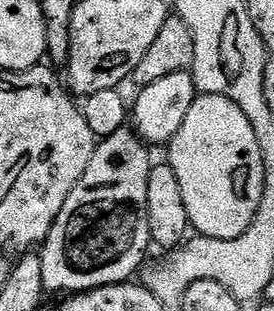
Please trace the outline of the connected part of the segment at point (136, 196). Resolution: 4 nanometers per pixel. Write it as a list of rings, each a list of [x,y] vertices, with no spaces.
[[[129,127],[98,140],[95,155],[91,155],[91,163],[87,163],[87,171],[83,171],[83,179],[79,179],[79,183],[75,183],[75,191],[67,195],[63,211],[59,211],[47,239],[39,249],[43,263],[43,283],[50,294],[72,295],[108,285],[123,285],[132,278],[129,276],[137,268],[140,270],[146,264],[145,252],[151,249],[147,179],[155,164],[154,158],[149,158],[149,152],[150,146]]]

